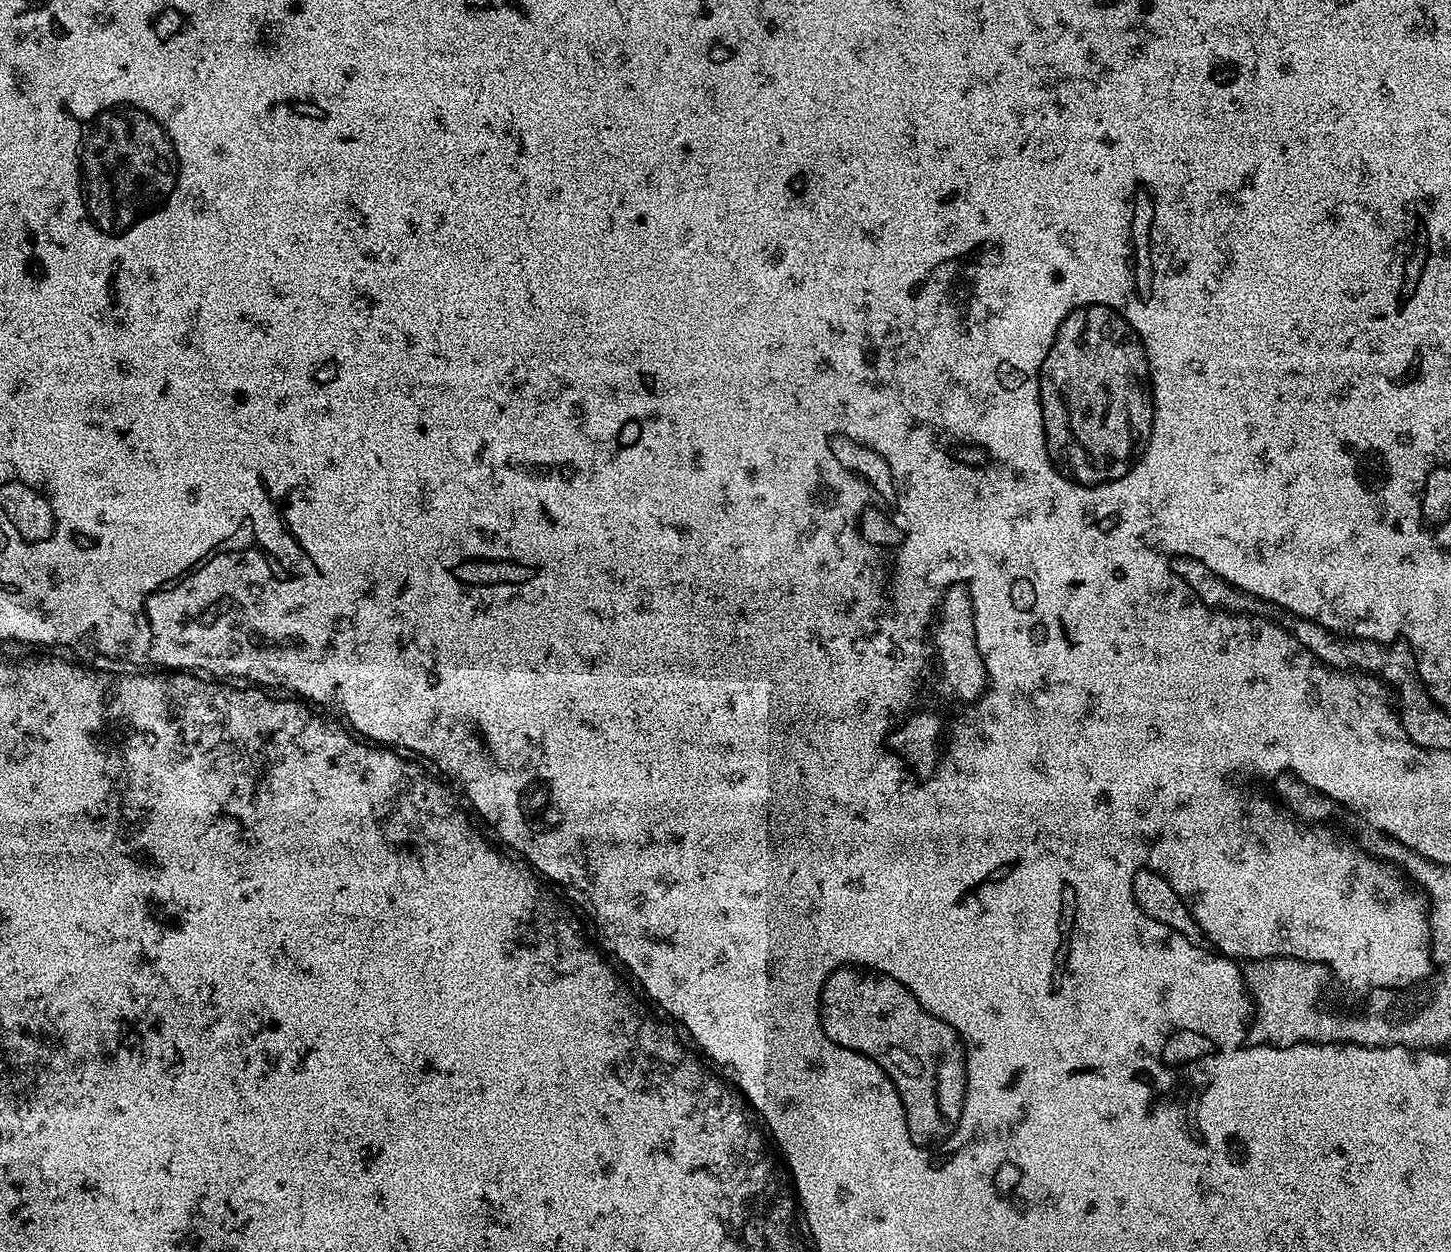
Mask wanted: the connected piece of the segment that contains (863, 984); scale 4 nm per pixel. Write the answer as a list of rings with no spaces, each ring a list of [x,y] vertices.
[[[860,966],[835,968],[822,986],[820,1006],[821,1009],[826,1010],[827,1015],[829,1012],[832,1016],[856,1016],[864,1008],[864,1020],[853,1022],[852,1033],[849,1034],[847,1043],[861,1056],[871,1058],[892,1079],[893,1086],[896,1087],[902,1098],[910,1138],[916,1147],[916,1160],[936,1160],[936,1156],[944,1156],[944,1152],[948,1152],[948,1144],[952,1144],[952,1136],[956,1136],[956,1132],[960,1132],[960,1124],[964,1124],[964,1112],[968,1112],[968,1092],[972,1092],[972,1064],[968,1064],[968,1040],[964,1040],[964,1032],[960,1032],[960,1028],[956,1028],[956,1024],[952,1024],[952,1020],[944,1020],[944,1016],[940,1016],[940,1008],[928,1008],[928,1004],[924,1004],[924,1000],[920,1000],[920,992],[912,992],[912,989],[902,986],[902,982],[890,978],[884,972],[865,970]]]

